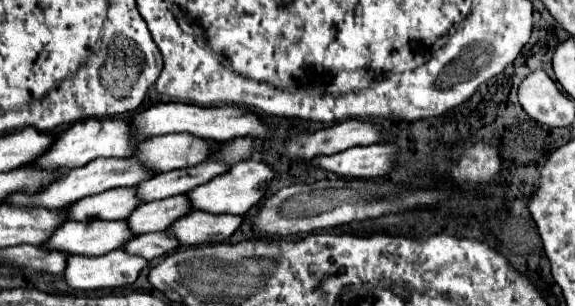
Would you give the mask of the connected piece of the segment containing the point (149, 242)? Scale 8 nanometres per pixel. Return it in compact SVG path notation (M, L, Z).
M159 231L159 233L139 235L139 237L131 239L123 249L131 255L141 255L141 257L151 261L151 259L167 255L179 247L181 245L179 245L179 241L175 241L175 237L167 237L165 231Z

